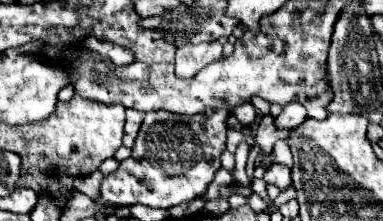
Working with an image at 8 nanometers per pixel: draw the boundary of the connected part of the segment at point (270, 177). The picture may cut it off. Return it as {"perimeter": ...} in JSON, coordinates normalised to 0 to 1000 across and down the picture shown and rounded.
{"perimeter":[[[726,742],[726,751],[705,751],[695,778],[689,778],[689,824],[695,833],[715,833],[726,842],[726,860],[747,860],[762,842],[762,814],[757,814],[757,760]]]}

